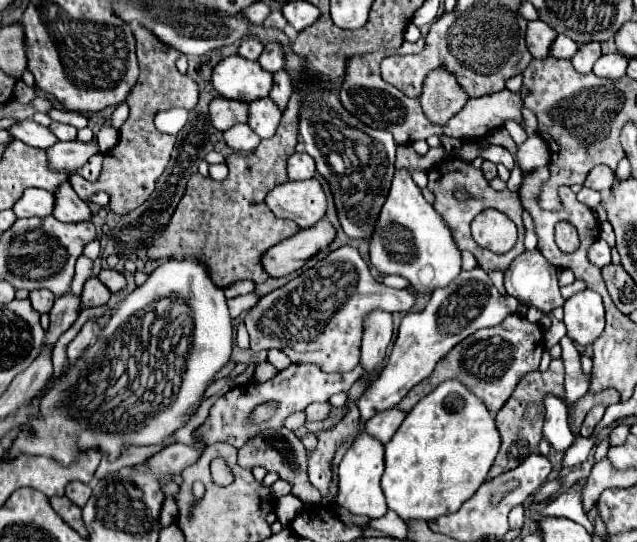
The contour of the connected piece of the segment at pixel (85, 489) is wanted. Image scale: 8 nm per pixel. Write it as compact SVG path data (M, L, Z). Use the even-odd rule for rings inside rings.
M74 480L72 484L68 484L68 488L66 488L66 496L76 506L80 506L80 508L86 504L86 500L90 498L90 494L92 494L92 486L90 484L80 484L78 480Z

